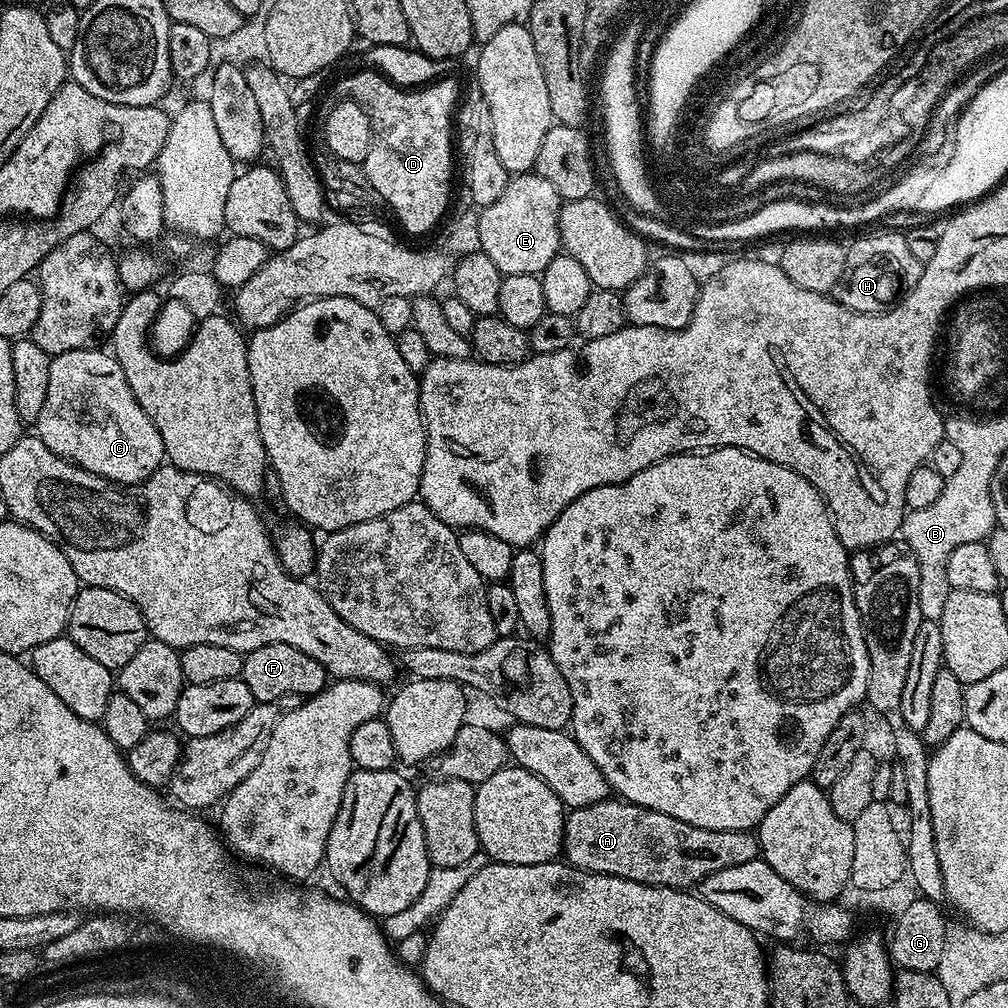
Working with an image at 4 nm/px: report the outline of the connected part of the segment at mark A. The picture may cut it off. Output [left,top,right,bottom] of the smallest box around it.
[562,798,759,889]

